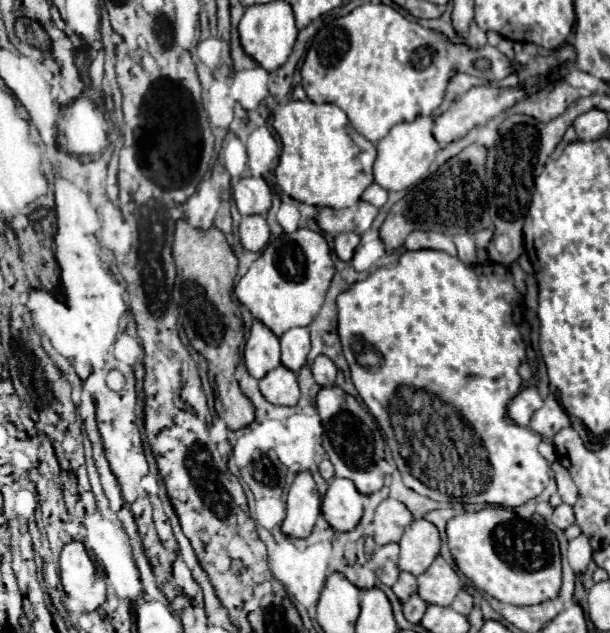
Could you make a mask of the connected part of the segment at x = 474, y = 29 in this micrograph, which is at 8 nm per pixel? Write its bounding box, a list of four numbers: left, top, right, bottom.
[467,22,487,48]

